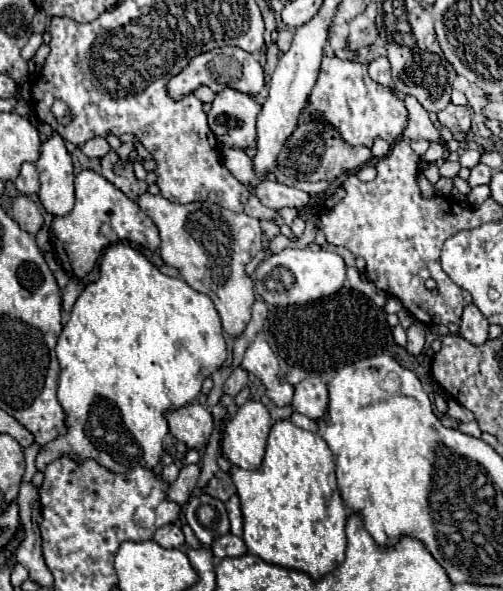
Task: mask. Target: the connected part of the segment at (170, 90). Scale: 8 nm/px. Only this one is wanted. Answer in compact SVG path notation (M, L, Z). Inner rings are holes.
M223 46L223 48L215 48L203 54L197 54L195 58L191 58L191 62L187 66L183 66L183 70L179 74L175 74L175 78L169 78L167 82L167 94L173 100L179 100L191 92L195 92L195 88L199 88L201 84L209 86L213 92L219 92L227 86L241 90L245 94L255 96L259 90L263 90L265 80L263 80L263 68L257 62L257 58L237 46Z

